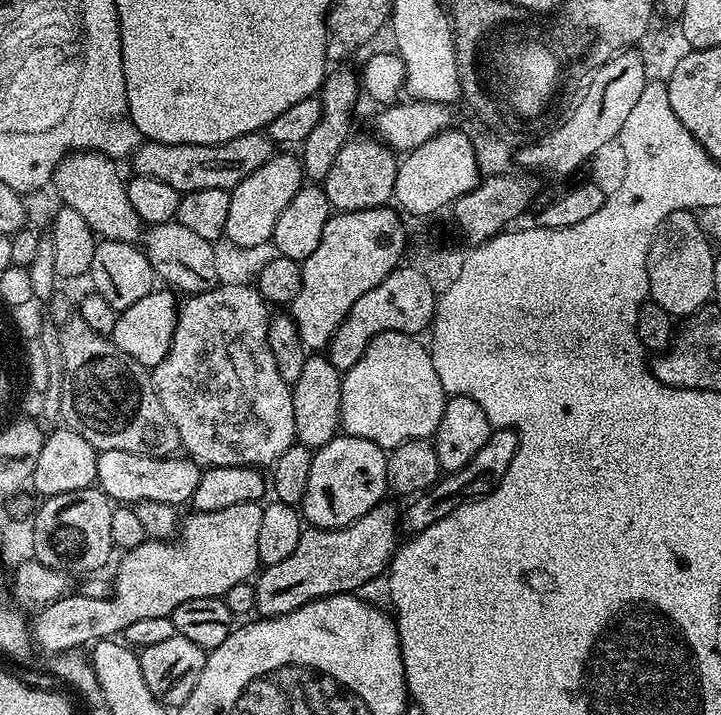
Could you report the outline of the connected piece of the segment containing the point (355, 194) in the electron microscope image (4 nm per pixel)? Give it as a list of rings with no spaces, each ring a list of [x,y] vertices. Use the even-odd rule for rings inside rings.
[[[350,138],[338,151],[330,172],[322,181],[322,187],[330,206],[336,212],[361,212],[385,207],[393,199],[395,178],[400,165],[393,149],[379,139],[356,140]]]

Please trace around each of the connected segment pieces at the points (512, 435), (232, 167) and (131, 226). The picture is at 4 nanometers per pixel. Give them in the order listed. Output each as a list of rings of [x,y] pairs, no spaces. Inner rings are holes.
[[[511,428],[495,429],[491,438],[486,442],[486,446],[482,446],[482,450],[478,450],[478,454],[474,454],[474,458],[468,465],[457,472],[441,475],[427,492],[417,495],[409,503],[413,504],[408,509],[403,509],[400,528],[403,531],[406,530],[405,533],[408,534],[421,532],[438,518],[446,518],[446,514],[450,514],[460,504],[482,496],[489,496],[506,474],[508,463],[514,458],[519,441],[519,436]]]
[[[263,131],[242,134],[225,144],[167,144],[149,140],[141,143],[132,153],[130,163],[132,172],[146,178],[158,178],[158,182],[166,182],[166,186],[174,186],[181,194],[194,190],[229,190],[238,186],[242,178],[254,174],[258,166],[262,166],[274,155],[272,139]]]
[[[77,151],[61,159],[54,170],[52,187],[58,190],[65,207],[82,215],[96,235],[127,244],[139,243],[144,223],[138,218],[128,197],[127,183],[113,159],[98,151]]]

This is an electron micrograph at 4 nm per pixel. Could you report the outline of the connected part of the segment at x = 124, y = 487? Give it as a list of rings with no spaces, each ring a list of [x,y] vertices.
[[[104,450],[96,457],[96,484],[113,502],[149,500],[175,506],[187,505],[198,487],[201,469],[191,459],[178,459],[139,456],[122,450]]]

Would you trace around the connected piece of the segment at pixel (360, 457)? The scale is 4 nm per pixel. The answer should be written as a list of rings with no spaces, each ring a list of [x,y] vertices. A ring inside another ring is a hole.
[[[337,434],[330,442],[326,442],[326,446],[315,449],[302,497],[303,519],[314,528],[344,528],[350,522],[362,518],[362,514],[381,503],[385,499],[384,492],[389,491],[386,478],[387,461],[385,449],[379,448],[366,438],[347,434]]]

